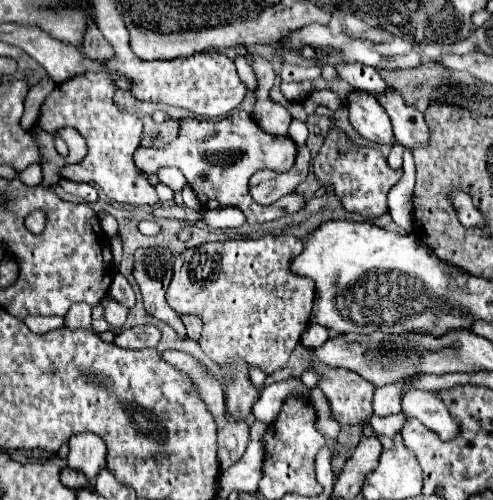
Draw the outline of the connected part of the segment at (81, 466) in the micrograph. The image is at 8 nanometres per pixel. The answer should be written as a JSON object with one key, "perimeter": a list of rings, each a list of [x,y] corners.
{"perimeter":[[[89,432],[71,438],[67,466],[81,472],[91,482],[105,466],[105,442]]]}

